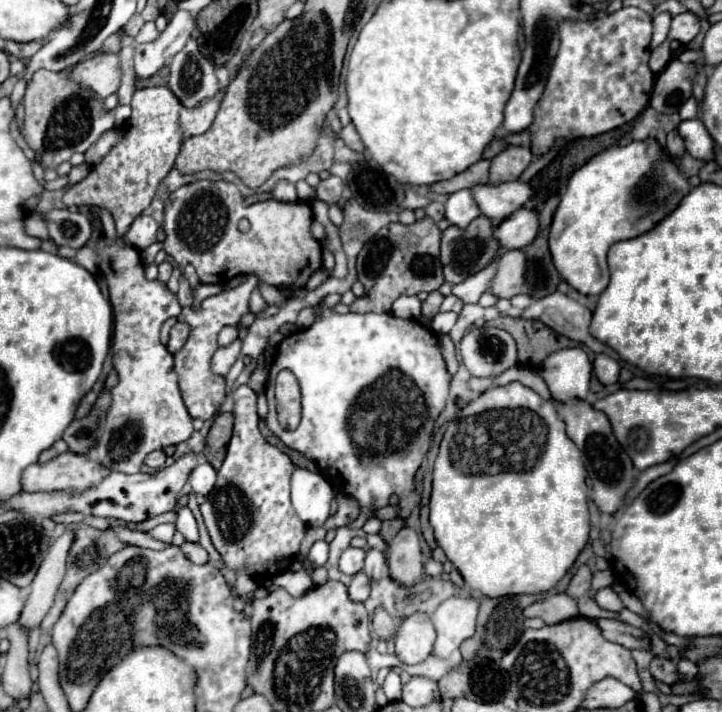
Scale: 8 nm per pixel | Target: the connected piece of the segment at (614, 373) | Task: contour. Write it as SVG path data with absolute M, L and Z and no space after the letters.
M596 355L594 359L594 375L598 377L598 381L602 385L612 385L612 383L618 383L618 371L620 371L620 365L608 357L608 355Z

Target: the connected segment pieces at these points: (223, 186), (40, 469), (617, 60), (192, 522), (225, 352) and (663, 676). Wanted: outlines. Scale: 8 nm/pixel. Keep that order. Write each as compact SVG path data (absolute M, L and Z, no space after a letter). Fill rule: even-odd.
M200 179L200 181L178 187L166 199L164 223L162 223L162 229L166 233L164 251L180 267L192 263L196 267L196 273L202 283L226 283L236 275L256 273L262 283L270 283L274 287L300 289L306 285L310 275L322 267L322 247L310 233L312 221L314 221L314 213L312 213L312 207L308 201L280 203L280 201L268 199L262 203L240 207L240 191L234 183ZM240 217L246 217L250 221L248 233L238 231Z
M60 453L48 463L32 463L22 473L26 491L84 491L100 483L110 471L94 459L78 453Z
M622 7L606 17L592 21L560 21L560 49L552 59L550 73L546 79L544 93L534 109L534 121L530 125L530 149L534 157L542 157L552 151L556 139L572 141L576 137L594 137L612 131L632 119L648 105L650 91L654 85L654 73L648 67L652 21L650 15L638 7Z
M188 507L178 509L178 519L176 519L176 529L184 535L186 541L198 541L198 527L192 511Z
M236 339L232 345L220 347L220 349L214 353L214 357L212 357L212 371L214 371L216 375L226 375L226 373L230 371L230 367L232 367L234 361L236 361L236 357L240 355L240 345L242 345L242 341Z
M654 657L650 661L650 673L654 679L666 683L666 685L674 685L680 675L678 675L678 665L672 659L662 659L662 657Z

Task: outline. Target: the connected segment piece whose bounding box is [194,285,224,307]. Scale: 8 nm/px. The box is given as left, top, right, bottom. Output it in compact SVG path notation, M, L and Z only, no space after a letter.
M200 285L196 291L194 291L194 307L198 307L206 297L212 297L216 293L220 293L224 287L222 285Z

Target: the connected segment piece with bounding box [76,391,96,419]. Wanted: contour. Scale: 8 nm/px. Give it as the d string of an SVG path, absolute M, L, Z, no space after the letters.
M90 391L90 393L80 401L80 407L78 407L78 411L76 411L76 419L86 417L86 415L90 413L90 409L92 409L92 405L94 405L94 399L96 399L96 391Z

